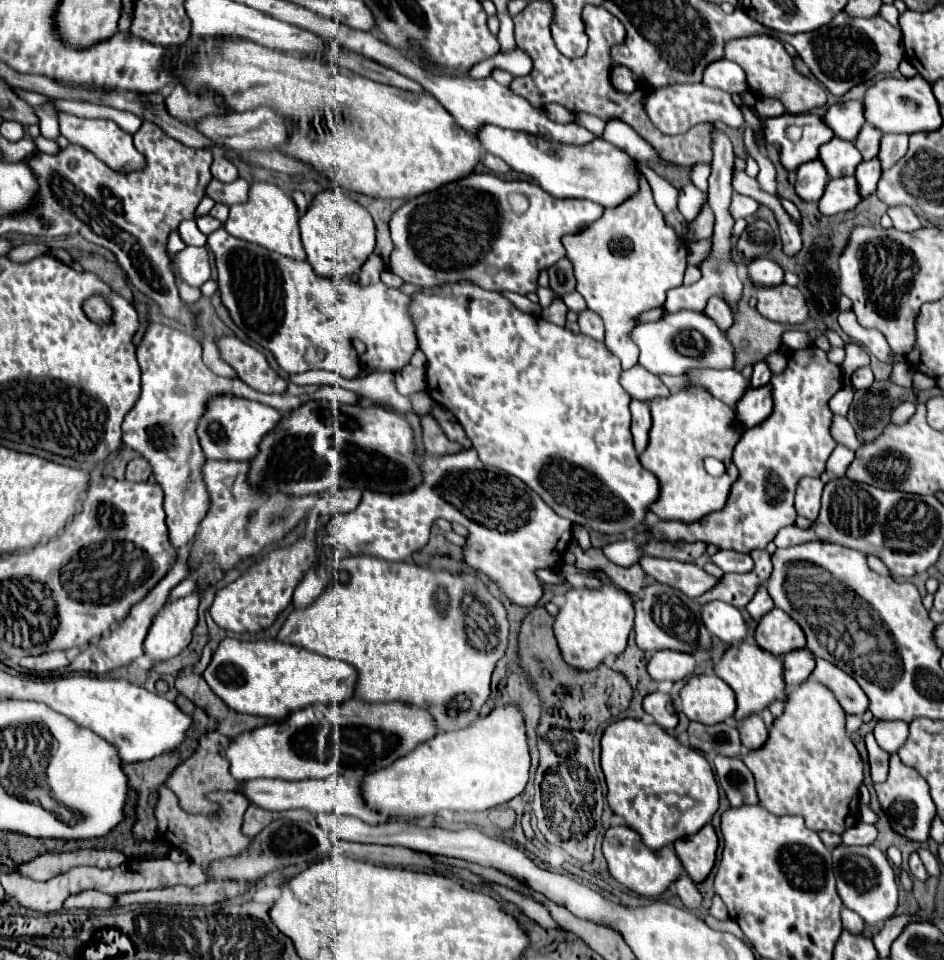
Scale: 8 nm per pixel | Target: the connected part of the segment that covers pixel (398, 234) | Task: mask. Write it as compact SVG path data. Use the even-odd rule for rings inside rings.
M473 173L459 183L449 183L447 187L421 195L419 199L409 199L393 213L389 223L393 239L389 269L397 273L403 281L419 287L435 287L439 283L471 279L483 289L527 295L537 291L539 271L555 265L559 259L565 257L561 237L583 231L583 227L589 227L601 215L603 207L599 207L597 203L585 199L555 199L531 181L503 181L489 173ZM515 193L523 195L529 201L529 207L521 215L507 209L507 199Z

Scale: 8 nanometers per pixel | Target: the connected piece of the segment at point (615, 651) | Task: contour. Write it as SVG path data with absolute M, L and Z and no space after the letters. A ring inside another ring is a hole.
M603 585L599 589L571 589L565 595L565 605L559 609L553 633L563 661L577 671L597 669L605 657L621 655L627 647L627 637L633 629L631 597L615 585Z

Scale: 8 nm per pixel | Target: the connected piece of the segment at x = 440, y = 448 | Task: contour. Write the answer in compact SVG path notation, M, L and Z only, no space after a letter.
M419 415L419 419L421 419L421 427L423 427L423 447L427 453L447 455L447 453L455 453L455 451L463 449L459 443L453 443L443 435L441 427L435 423L435 419L431 415Z

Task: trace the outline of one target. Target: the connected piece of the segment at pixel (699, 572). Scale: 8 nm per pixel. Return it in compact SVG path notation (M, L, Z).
M639 557L639 565L645 571L647 577L653 581L671 585L679 591L683 591L687 597L697 599L705 591L709 591L719 579L707 575L699 565L695 563L681 563L681 561L669 561L669 559L657 559L657 557Z

